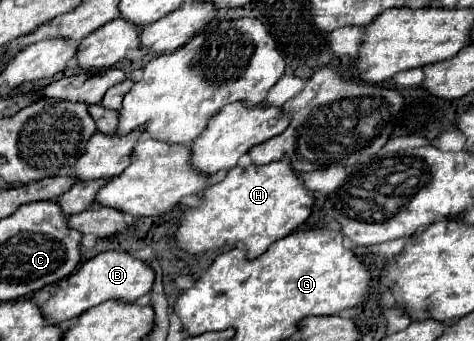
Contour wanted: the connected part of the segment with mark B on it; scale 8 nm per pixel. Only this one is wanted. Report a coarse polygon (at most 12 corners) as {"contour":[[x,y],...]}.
{"contour":[[106,251],[62,279],[40,309],[50,325],[110,299],[146,295],[154,271]]}

